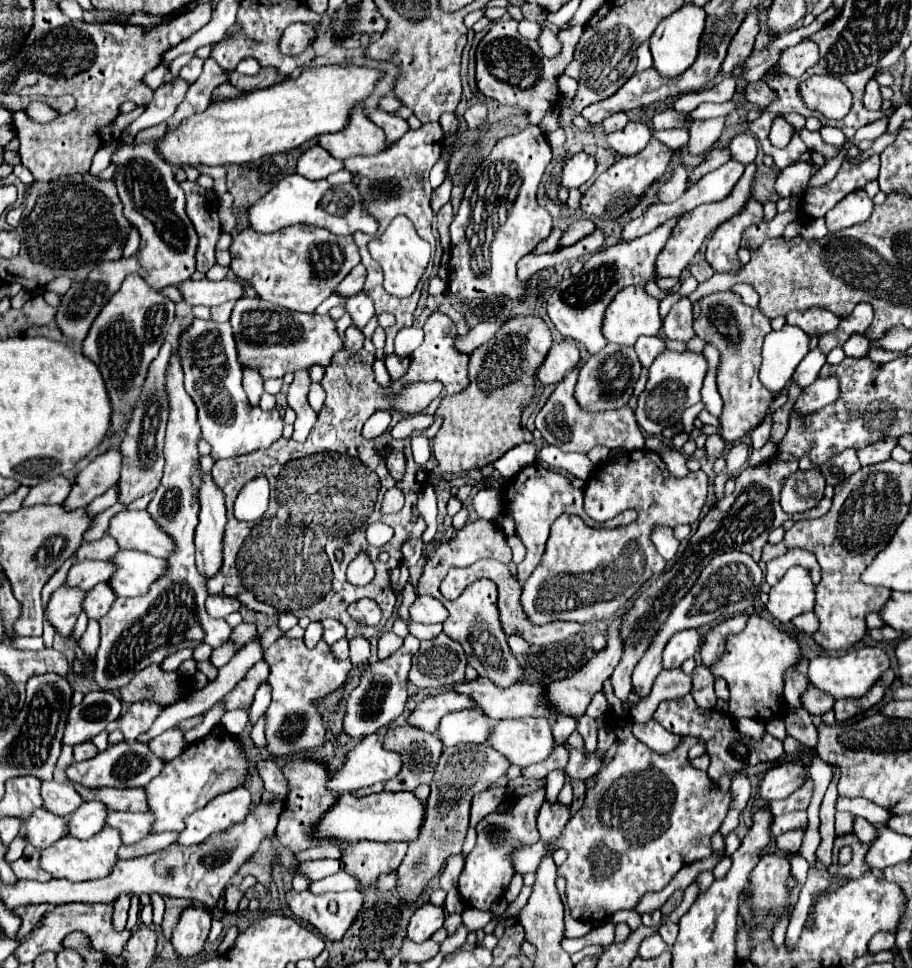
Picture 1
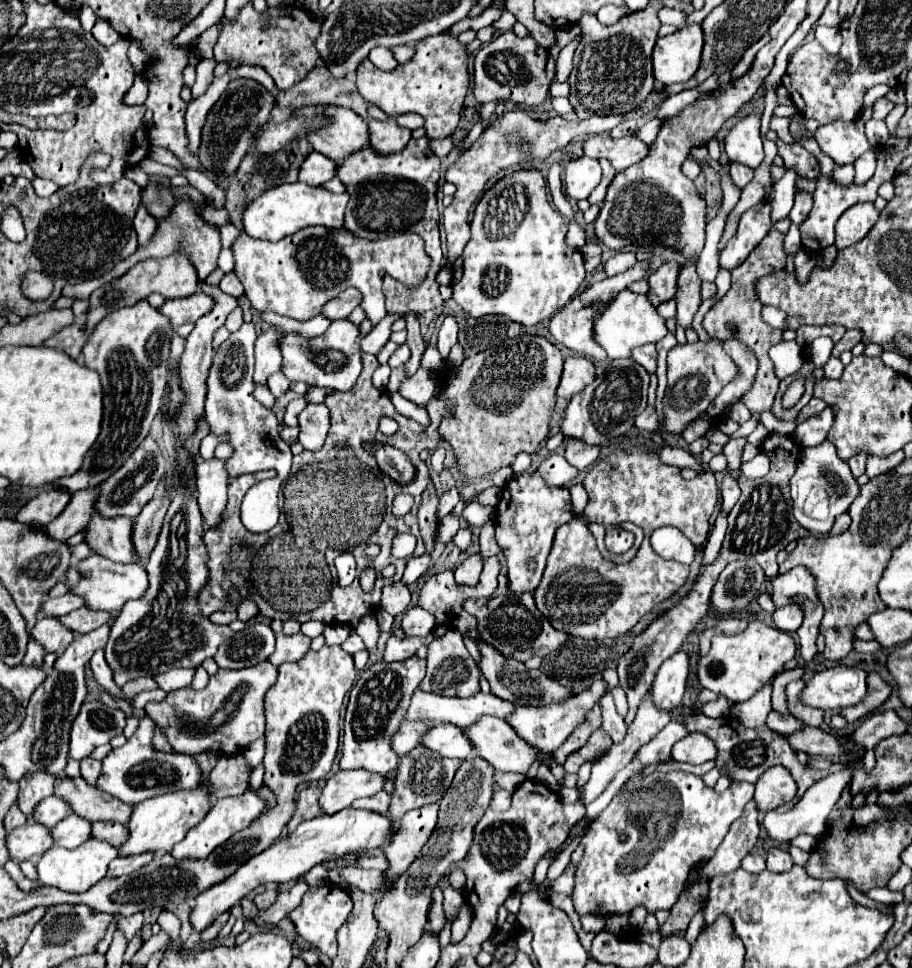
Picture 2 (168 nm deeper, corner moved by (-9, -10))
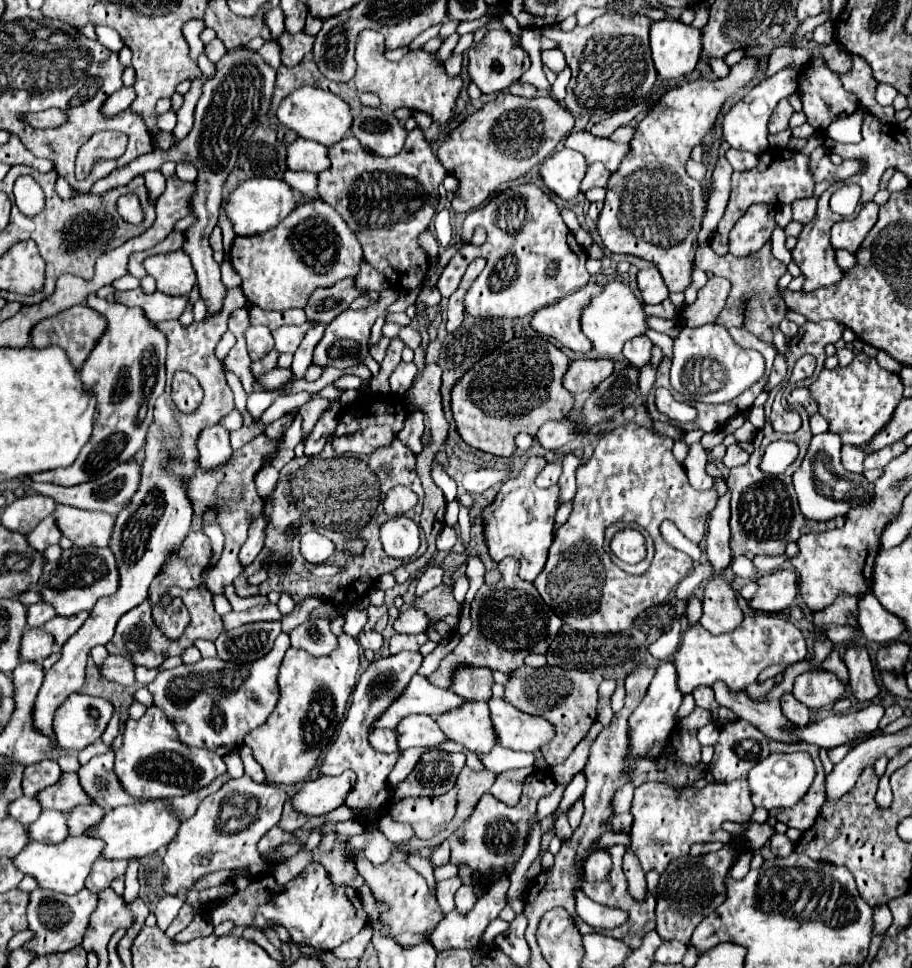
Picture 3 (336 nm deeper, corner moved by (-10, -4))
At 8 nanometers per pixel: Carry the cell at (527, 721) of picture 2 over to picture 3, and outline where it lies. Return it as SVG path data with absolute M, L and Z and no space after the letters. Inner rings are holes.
M491 698L487 704L491 710L491 724L503 748L533 752L553 738L553 726L547 720L527 716L501 698Z

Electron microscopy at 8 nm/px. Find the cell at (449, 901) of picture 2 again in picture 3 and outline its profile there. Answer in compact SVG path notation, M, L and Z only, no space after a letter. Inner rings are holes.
M447 863L446 865L443 865L439 868L436 868L434 870L434 876L437 882L445 879L449 879L458 873L457 866Z

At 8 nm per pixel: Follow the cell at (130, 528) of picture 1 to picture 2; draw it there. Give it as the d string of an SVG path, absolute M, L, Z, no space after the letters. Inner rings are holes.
M94 514L86 530L86 542L96 554L102 554L114 562L132 564L140 562L138 554L134 554L134 542L130 542L130 526L134 526L134 518L102 518Z

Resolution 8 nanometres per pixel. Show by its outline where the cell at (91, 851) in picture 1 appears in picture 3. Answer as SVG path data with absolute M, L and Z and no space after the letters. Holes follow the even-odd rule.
M69 836L67 840L63 840L63 844L29 842L13 858L13 864L19 872L33 876L41 888L63 894L75 894L85 886L85 878L89 876L93 862L101 856L101 850L103 850L103 840L89 836Z

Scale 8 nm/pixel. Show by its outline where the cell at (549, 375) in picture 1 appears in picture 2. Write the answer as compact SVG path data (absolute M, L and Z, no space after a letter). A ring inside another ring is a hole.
M570 356L564 360L564 372L560 386L556 390L558 398L568 400L572 394L580 392L586 384L594 380L594 366L586 356Z

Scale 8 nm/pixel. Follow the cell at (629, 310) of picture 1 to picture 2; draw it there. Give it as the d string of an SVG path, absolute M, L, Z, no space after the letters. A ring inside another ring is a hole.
M622 290L614 302L602 312L602 316L594 324L596 342L608 352L608 358L630 358L632 350L650 342L660 342L668 334L666 320L656 312L654 304L646 294L636 294L632 290Z

